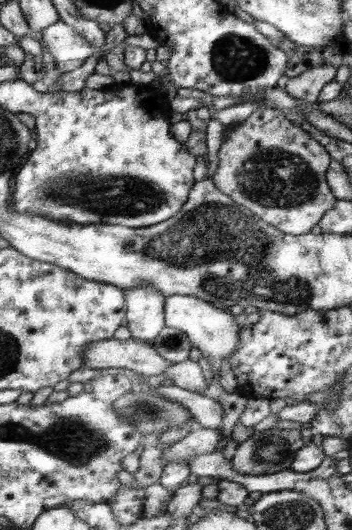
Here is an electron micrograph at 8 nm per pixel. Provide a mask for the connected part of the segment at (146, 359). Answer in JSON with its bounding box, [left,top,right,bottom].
[83,337,173,377]

